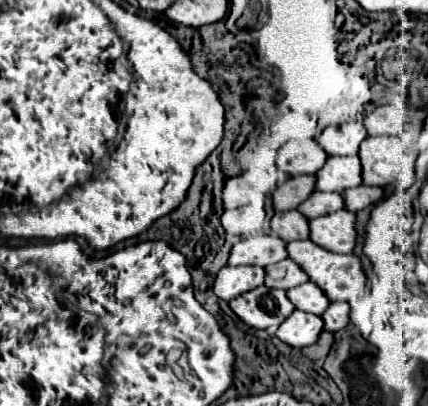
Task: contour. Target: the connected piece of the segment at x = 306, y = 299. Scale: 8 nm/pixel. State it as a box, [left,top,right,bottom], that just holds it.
[287,282,329,316]

